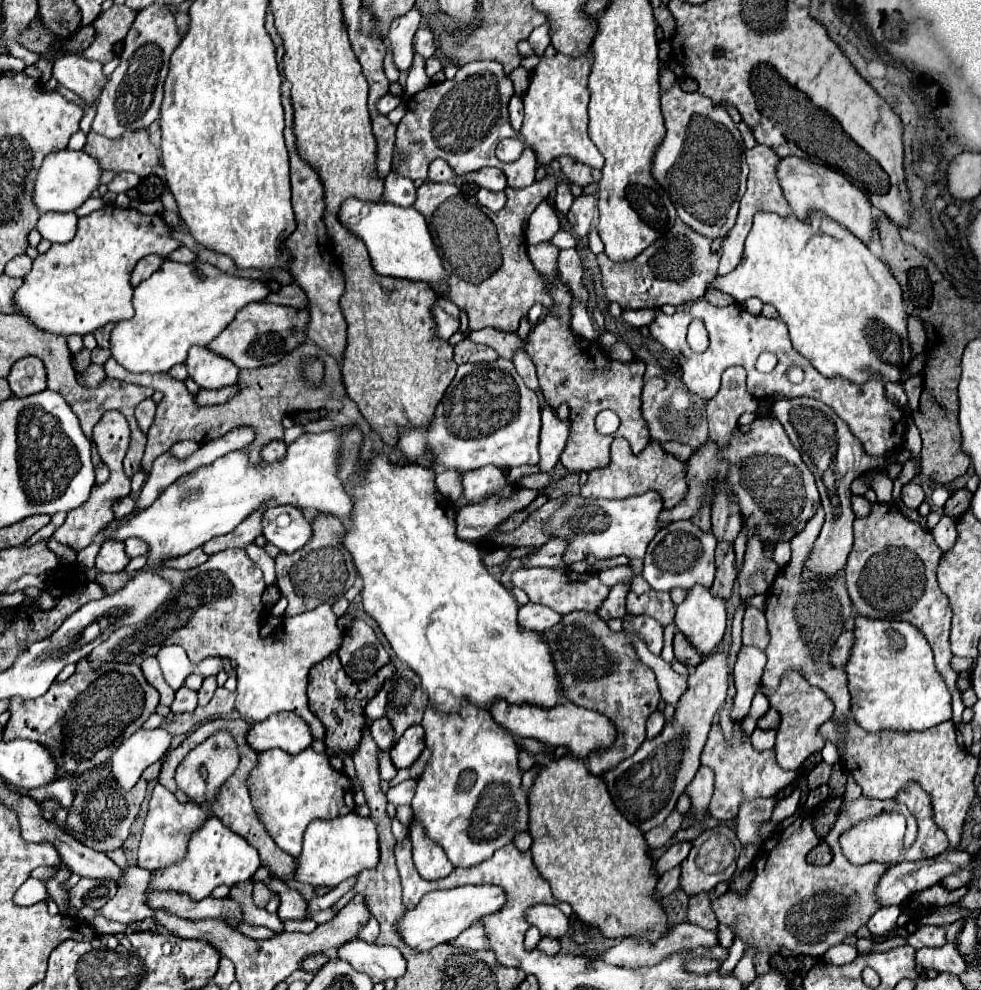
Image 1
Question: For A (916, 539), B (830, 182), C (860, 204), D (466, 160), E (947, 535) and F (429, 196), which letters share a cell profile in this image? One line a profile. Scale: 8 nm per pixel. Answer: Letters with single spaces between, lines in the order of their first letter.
A
B C
D
E
F

